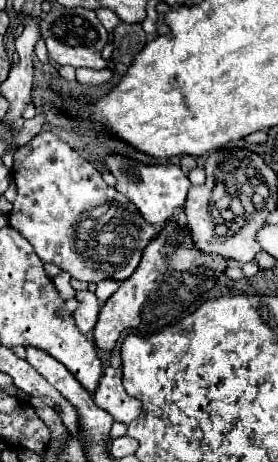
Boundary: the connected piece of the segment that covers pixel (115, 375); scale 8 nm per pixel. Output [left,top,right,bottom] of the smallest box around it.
[93,367,141,425]

